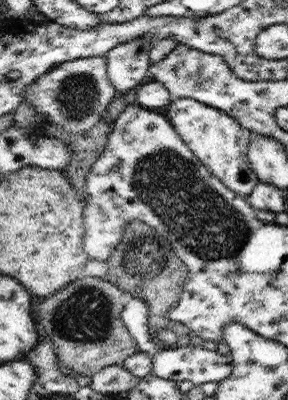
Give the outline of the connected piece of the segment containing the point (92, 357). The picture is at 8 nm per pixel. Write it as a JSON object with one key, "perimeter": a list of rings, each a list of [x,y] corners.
{"perimeter":[[[83,276],[77,278],[75,282],[71,282],[69,286],[65,286],[63,290],[59,290],[55,296],[47,298],[45,302],[39,304],[39,322],[43,326],[43,330],[53,344],[57,360],[62,368],[67,368],[72,376],[93,376],[96,372],[106,366],[113,364],[122,364],[138,351],[138,345],[130,336],[127,328],[121,320],[121,312],[127,296],[119,287],[112,284],[107,278],[94,276]]]}

